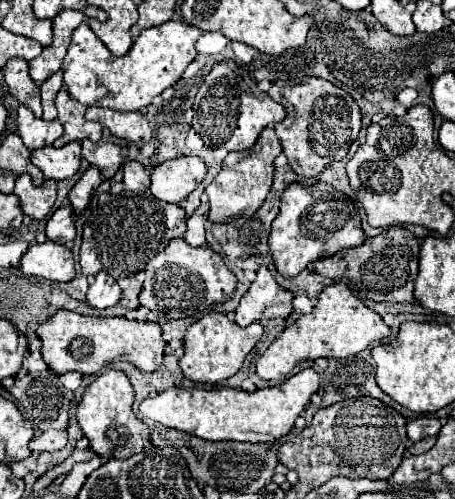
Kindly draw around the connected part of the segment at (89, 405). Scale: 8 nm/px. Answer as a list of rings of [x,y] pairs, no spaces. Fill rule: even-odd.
[[[109,369],[99,379],[95,379],[81,403],[77,405],[77,423],[83,429],[83,435],[89,439],[89,447],[105,457],[105,459],[127,459],[131,455],[137,455],[145,449],[149,443],[149,429],[147,425],[135,417],[133,413],[133,397],[135,391],[123,371]]]

